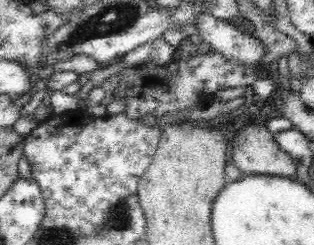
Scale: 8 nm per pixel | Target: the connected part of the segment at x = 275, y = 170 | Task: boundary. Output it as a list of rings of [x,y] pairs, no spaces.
[[[264,125],[248,129],[232,141],[232,161],[244,174],[266,174],[297,179],[294,160],[275,142]]]

